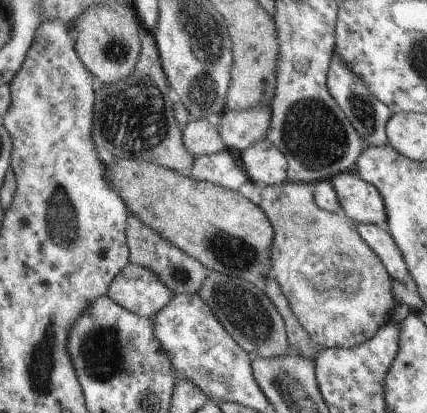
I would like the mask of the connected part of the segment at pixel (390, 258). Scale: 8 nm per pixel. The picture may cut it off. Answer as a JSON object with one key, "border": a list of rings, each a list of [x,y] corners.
{"border":[[[355,222],[355,225],[360,236],[368,242],[368,246],[376,252],[376,256],[387,267],[391,278],[396,278],[400,282],[408,280],[408,276],[411,276],[411,273],[407,268],[403,252],[396,245],[391,232],[376,226],[376,224],[367,224],[366,222]]]}

